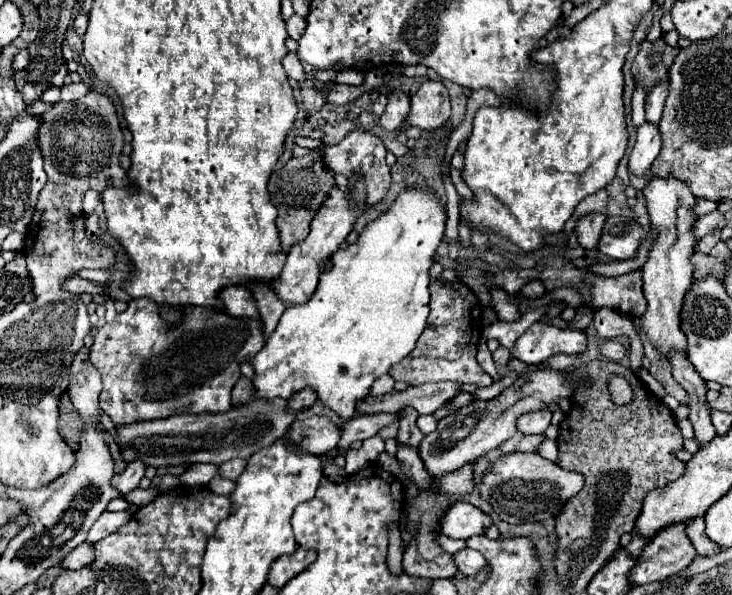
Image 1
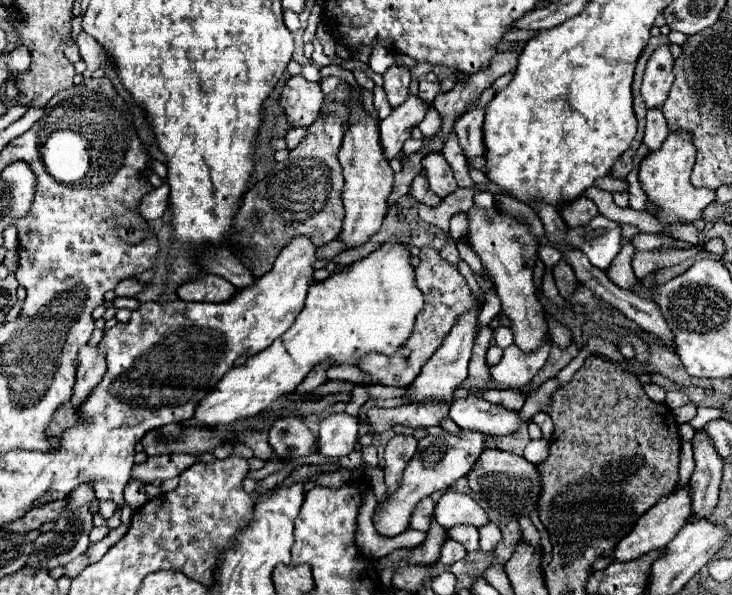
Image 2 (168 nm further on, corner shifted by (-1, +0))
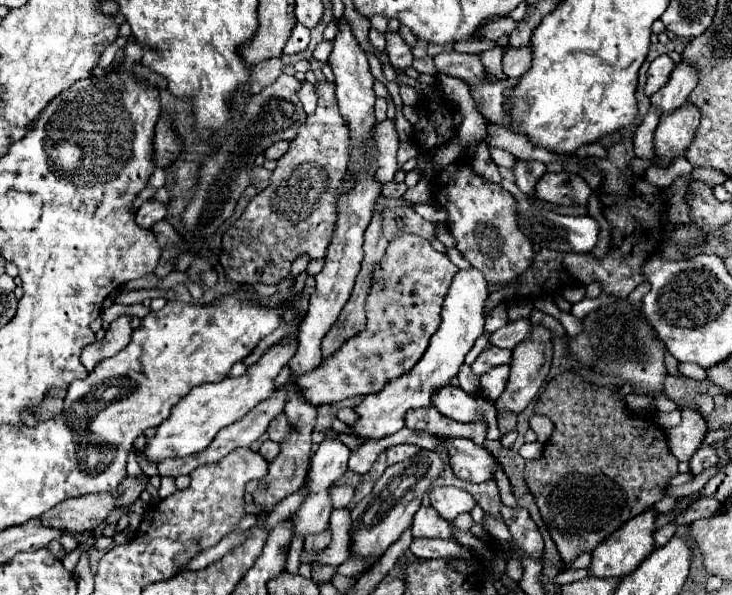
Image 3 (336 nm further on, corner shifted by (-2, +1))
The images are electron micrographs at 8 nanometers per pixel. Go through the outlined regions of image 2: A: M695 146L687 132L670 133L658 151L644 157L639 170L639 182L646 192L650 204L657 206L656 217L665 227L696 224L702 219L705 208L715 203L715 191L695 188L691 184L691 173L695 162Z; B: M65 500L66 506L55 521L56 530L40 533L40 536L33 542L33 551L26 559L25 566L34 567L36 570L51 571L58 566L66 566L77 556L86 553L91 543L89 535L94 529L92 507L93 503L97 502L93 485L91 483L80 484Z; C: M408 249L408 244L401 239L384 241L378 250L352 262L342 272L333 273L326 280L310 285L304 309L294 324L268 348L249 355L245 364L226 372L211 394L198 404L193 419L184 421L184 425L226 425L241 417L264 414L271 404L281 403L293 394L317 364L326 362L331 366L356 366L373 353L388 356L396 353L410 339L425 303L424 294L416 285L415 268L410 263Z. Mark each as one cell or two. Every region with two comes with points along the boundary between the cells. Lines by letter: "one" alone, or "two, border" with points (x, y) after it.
A: one
B: one
C: one

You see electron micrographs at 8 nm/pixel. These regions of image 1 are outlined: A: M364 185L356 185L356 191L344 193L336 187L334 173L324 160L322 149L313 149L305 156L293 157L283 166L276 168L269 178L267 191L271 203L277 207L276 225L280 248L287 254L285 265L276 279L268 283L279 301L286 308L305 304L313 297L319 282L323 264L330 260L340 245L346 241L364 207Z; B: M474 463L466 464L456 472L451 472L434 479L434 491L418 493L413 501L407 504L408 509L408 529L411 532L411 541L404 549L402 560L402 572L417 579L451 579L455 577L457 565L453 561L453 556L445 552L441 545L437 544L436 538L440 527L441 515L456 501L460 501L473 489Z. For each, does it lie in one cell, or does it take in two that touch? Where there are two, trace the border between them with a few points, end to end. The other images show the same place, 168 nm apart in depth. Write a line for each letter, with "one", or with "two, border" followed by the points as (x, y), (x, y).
A: two, border (335, 186), (312, 217), (307, 235), (285, 252)
B: one

